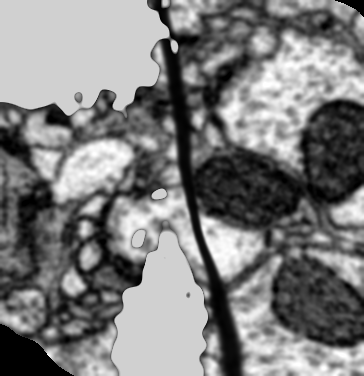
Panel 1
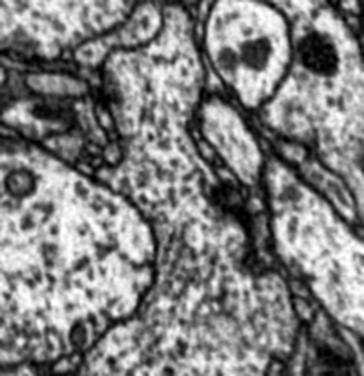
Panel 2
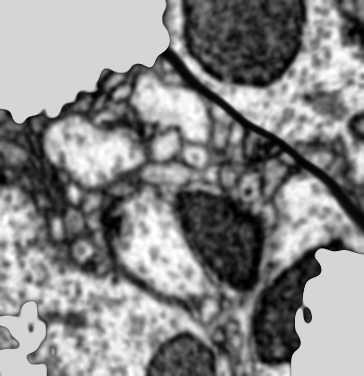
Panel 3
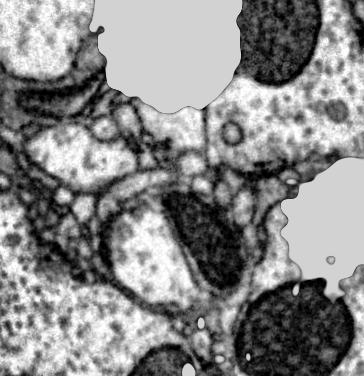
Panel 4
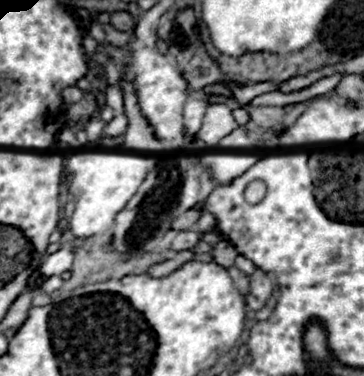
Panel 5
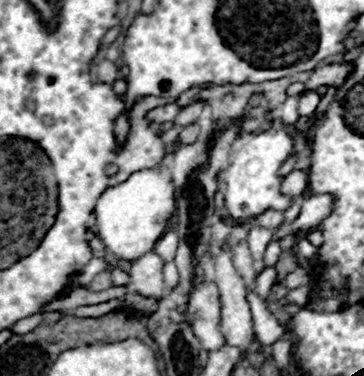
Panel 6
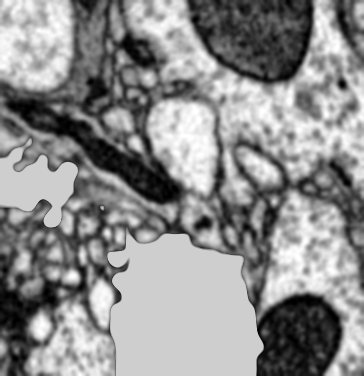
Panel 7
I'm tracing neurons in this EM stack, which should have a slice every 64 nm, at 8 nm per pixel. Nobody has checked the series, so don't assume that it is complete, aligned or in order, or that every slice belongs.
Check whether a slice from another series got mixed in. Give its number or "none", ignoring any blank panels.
2

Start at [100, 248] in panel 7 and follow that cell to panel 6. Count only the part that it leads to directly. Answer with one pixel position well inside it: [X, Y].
[272, 253]

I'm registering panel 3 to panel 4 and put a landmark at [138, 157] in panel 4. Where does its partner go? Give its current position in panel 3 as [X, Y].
[140, 151]

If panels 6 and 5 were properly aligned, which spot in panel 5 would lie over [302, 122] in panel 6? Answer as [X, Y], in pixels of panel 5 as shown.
[62, 241]

